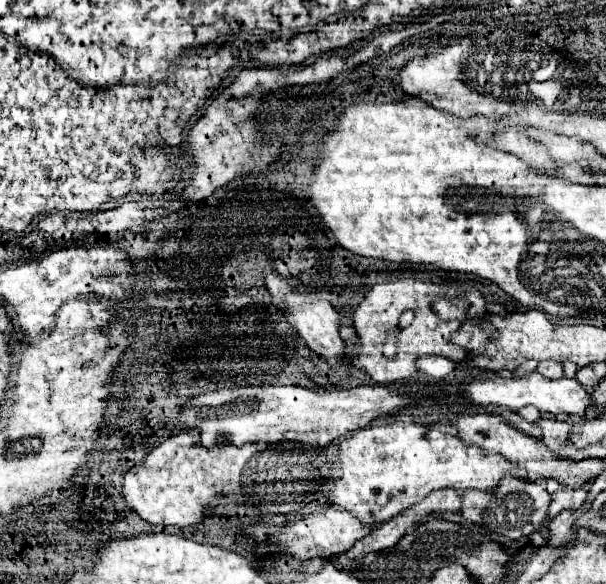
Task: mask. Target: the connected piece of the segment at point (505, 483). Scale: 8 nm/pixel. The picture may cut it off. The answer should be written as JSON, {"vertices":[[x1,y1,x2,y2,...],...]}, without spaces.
{"vertices":[[505,478,497,486,495,492,481,492,481,490,465,490,463,492,463,516,471,520,473,524,485,526,491,532,497,532,505,538,519,540,523,536,529,536,533,532,539,532,543,526,549,524,547,512,549,512,551,496,549,492,535,482,525,482,517,478]]}

